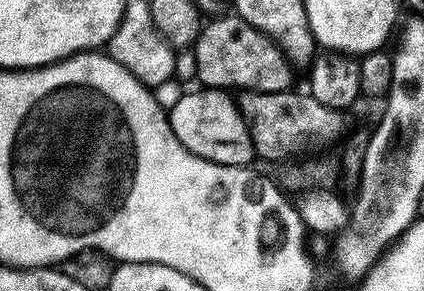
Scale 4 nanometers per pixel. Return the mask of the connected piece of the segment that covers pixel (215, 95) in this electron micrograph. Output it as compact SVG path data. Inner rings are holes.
M200 88L197 94L186 92L170 112L174 136L191 154L223 166L248 166L254 158L249 128L237 103L220 88Z

